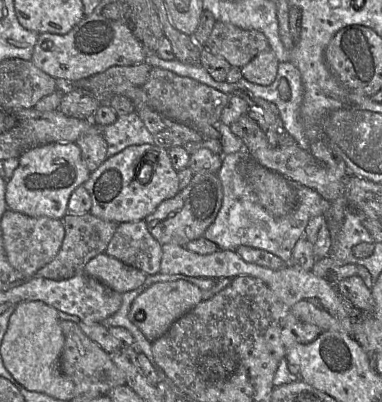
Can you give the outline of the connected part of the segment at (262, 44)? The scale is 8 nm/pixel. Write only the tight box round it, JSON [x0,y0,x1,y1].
[203,21,270,68]

